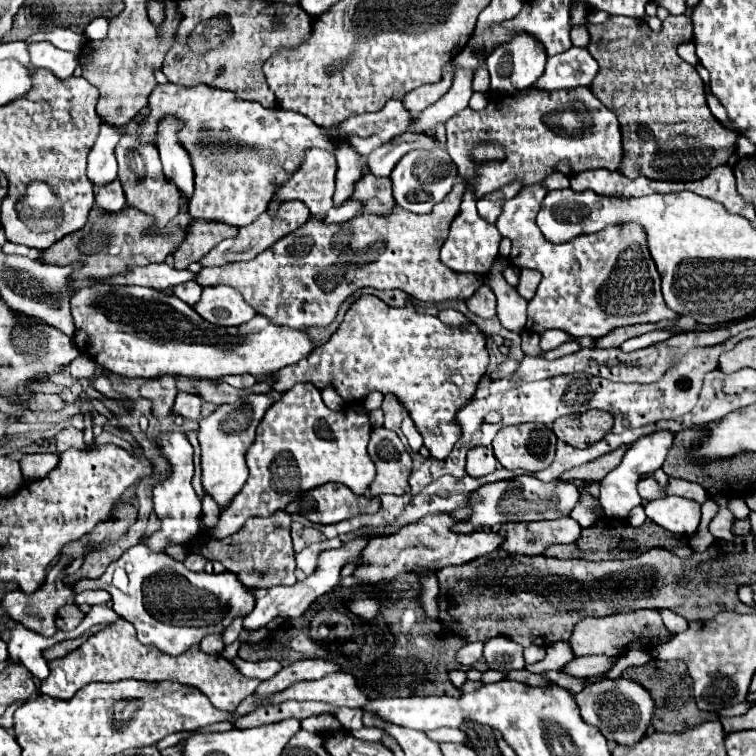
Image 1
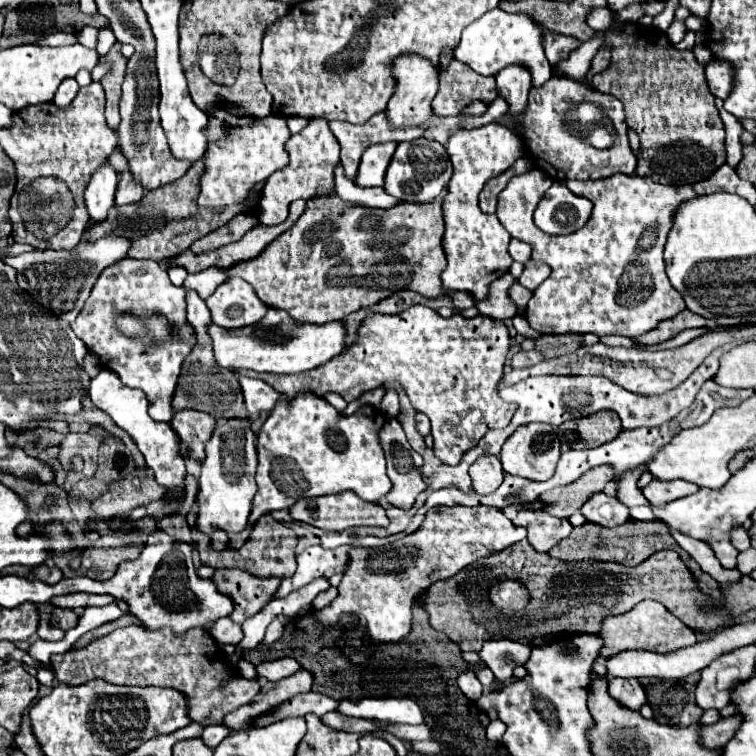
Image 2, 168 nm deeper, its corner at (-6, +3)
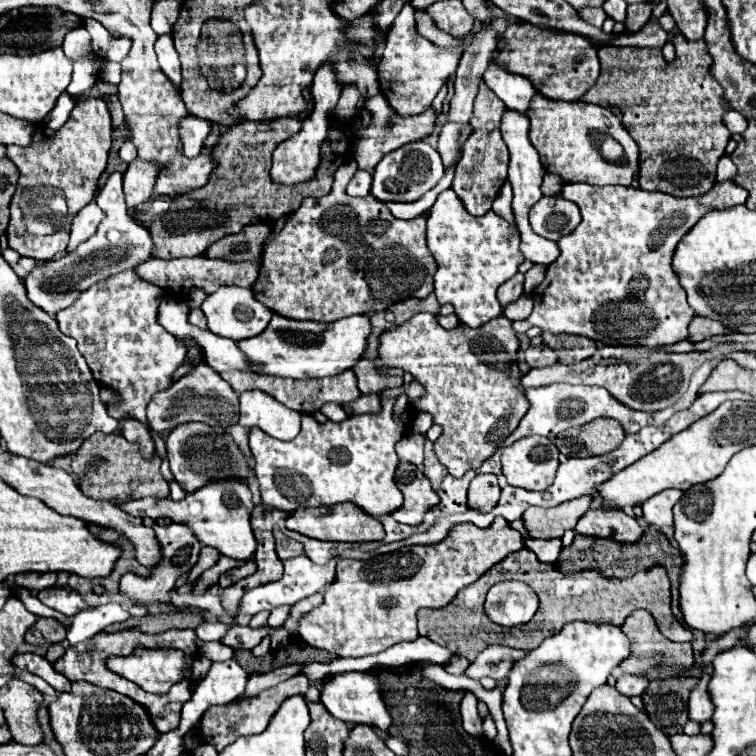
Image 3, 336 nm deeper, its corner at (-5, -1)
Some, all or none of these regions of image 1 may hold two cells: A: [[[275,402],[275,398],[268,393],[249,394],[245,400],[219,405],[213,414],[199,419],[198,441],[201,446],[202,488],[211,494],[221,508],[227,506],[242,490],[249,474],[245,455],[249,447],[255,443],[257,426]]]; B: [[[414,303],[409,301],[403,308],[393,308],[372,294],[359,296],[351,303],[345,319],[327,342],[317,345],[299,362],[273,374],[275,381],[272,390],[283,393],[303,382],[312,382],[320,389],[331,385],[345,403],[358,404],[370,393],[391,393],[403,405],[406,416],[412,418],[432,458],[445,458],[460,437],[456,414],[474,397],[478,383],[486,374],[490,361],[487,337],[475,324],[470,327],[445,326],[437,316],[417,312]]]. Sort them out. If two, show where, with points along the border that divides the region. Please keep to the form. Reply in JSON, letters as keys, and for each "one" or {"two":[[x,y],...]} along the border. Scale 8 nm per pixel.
{"A":"one","B":"one"}

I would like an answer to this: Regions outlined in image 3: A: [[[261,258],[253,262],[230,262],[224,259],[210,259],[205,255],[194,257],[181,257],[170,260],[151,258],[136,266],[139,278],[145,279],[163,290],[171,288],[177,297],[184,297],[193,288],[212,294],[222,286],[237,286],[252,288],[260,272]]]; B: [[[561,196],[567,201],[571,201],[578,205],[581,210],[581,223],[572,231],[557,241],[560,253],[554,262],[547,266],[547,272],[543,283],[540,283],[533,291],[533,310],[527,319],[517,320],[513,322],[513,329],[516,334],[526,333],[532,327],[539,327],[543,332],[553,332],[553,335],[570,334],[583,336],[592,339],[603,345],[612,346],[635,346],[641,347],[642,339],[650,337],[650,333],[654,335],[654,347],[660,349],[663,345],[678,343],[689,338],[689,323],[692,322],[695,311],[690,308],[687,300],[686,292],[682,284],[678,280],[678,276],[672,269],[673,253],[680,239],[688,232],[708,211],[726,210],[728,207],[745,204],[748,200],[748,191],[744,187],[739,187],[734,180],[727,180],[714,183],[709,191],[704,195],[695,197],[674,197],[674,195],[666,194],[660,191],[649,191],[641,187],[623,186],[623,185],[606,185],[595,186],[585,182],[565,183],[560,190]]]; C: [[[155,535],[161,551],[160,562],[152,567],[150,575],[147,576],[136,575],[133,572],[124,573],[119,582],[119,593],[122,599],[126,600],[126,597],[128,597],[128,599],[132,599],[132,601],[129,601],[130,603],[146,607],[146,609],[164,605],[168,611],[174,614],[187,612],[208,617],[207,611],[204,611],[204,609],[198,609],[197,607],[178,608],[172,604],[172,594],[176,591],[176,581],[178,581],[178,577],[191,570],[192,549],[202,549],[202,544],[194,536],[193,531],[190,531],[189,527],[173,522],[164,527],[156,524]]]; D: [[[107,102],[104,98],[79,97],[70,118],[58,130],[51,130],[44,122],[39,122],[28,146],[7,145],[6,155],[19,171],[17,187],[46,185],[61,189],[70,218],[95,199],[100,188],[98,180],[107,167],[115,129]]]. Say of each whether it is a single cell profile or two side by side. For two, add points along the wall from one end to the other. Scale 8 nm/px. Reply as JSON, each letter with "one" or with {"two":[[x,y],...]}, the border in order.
{"A":"one","B":"one","C":"one","D":"one"}

